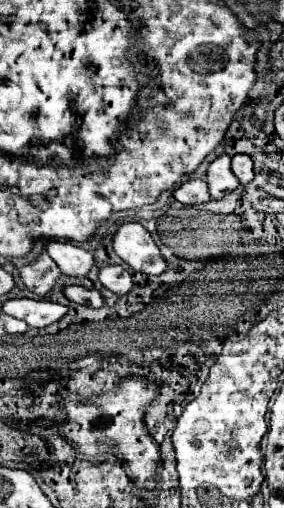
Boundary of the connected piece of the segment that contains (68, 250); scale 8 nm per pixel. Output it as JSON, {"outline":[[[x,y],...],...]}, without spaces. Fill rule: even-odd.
{"outline":[[[50,242],[46,246],[46,250],[48,250],[50,258],[58,264],[62,274],[66,274],[66,276],[86,278],[88,272],[92,270],[92,266],[96,264],[94,256],[88,250],[74,246],[70,242]]]}

